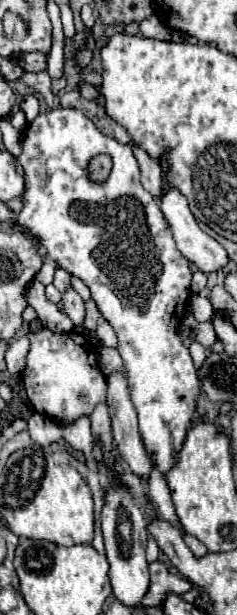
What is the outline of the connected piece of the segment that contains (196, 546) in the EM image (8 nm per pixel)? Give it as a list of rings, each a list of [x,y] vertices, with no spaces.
[[[184,532],[184,540],[186,540],[186,544],[190,546],[190,550],[194,552],[194,556],[200,558],[200,556],[204,556],[204,554],[208,552],[208,548],[206,548],[200,540],[196,540],[194,536],[190,536],[190,534],[186,534],[186,532]]]

